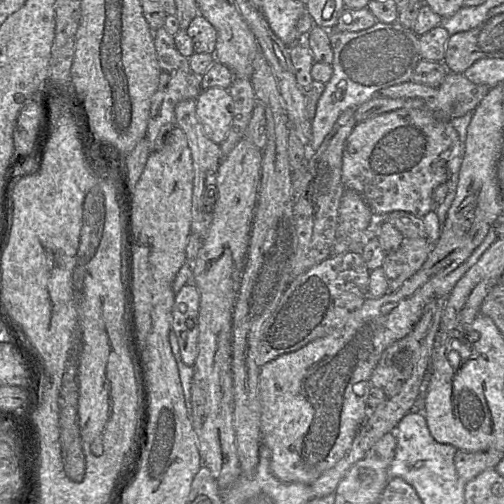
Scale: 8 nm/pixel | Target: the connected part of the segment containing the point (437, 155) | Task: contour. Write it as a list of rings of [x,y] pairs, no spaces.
[[[401,108],[357,123],[347,138],[342,161],[345,188],[357,191],[377,218],[394,211],[424,217],[436,208],[434,189],[449,177],[447,162],[460,144],[451,121],[428,109]]]

